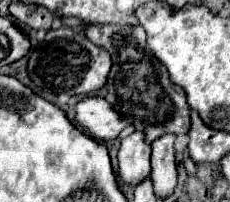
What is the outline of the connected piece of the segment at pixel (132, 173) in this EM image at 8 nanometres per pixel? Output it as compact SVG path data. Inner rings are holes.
M142 130L122 138L118 152L118 176L126 184L140 184L150 176L150 146L146 144Z

